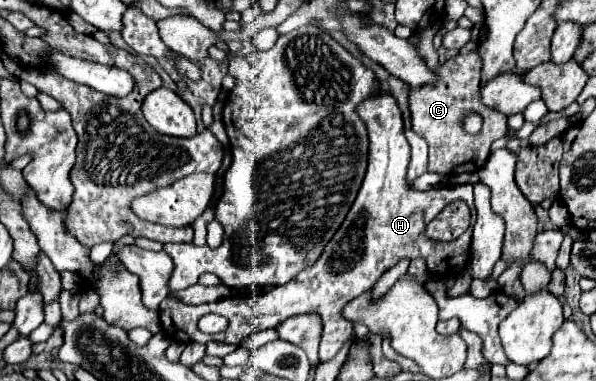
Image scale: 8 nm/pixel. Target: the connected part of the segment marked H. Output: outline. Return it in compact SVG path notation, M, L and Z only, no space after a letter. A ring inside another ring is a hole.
M380 86L380 92L376 96L370 96L360 104L358 108L360 118L364 120L368 128L368 170L362 182L362 188L358 190L358 196L334 234L334 238L328 242L324 248L322 256L300 276L290 280L284 286L270 288L268 292L262 294L252 294L252 296L232 296L224 298L218 302L210 304L184 304L182 300L174 296L166 296L160 304L160 324L162 332L170 340L186 342L188 334L190 340L206 344L210 340L216 342L226 342L240 346L244 338L248 338L252 332L260 332L266 328L276 328L282 320L296 316L296 314L308 314L308 312L318 312L324 322L324 332L322 332L322 342L320 342L320 362L332 360L340 348L350 342L352 336L352 320L344 320L344 304L366 292L376 284L376 280L392 268L400 258L416 258L422 256L428 264L428 270L434 276L448 278L456 276L462 272L468 260L468 240L472 234L472 228L462 236L460 240L452 242L436 242L428 238L426 224L436 216L448 202L452 200L464 200L470 210L472 210L472 222L476 218L474 212L474 196L472 196L472 184L456 184L456 186L442 186L442 188L432 188L432 190L416 190L408 180L408 160L410 160L410 144L404 136L404 120L402 120L402 110L396 104L396 98L390 94L386 86ZM208 314L220 314L228 318L228 328L220 334L202 334L198 330L198 320Z

